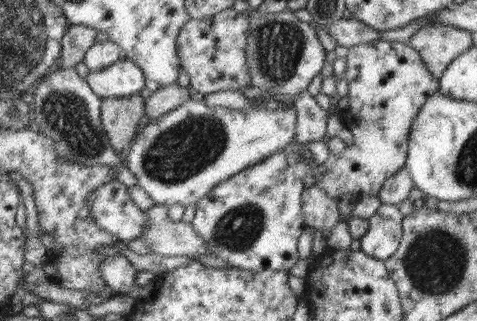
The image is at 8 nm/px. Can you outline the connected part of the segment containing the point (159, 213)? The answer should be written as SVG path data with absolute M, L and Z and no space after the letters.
M154 205L144 212L147 216L147 226L141 238L150 246L151 253L189 257L208 253L205 242L192 228L191 223L171 221L166 206Z

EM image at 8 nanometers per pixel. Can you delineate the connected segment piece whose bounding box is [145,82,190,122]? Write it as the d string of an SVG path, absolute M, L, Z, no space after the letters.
M178 82L156 90L145 100L145 115L149 122L158 120L171 110L182 106L189 98L190 90L181 88Z

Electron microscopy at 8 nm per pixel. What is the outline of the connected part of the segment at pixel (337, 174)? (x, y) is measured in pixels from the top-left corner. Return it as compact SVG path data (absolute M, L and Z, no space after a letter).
M379 39L352 46L345 58L344 81L350 90L347 108L341 116L354 135L353 144L346 146L326 167L314 171L317 179L314 185L338 201L347 192L353 194L354 200L363 194L376 197L384 181L405 166L413 118L439 86L438 79L430 75L409 44Z

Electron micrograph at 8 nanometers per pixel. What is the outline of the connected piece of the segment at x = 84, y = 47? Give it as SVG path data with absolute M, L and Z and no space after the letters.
M72 25L62 38L59 69L75 68L85 58L86 52L95 44L97 31L83 25Z

